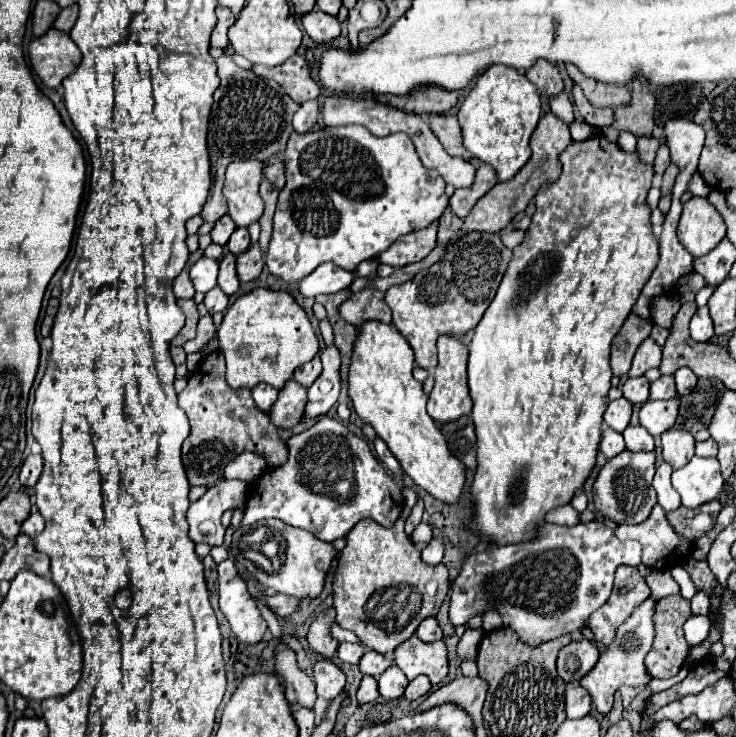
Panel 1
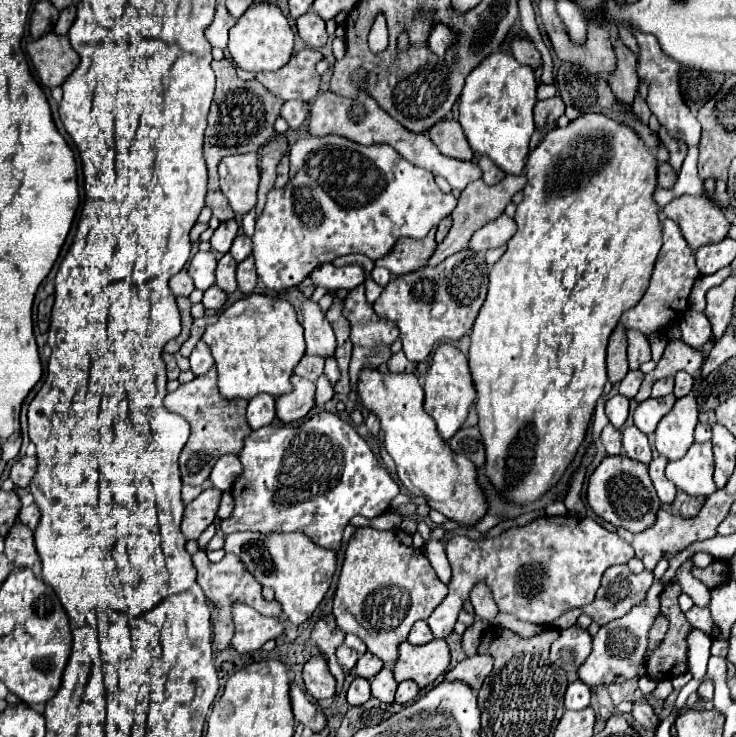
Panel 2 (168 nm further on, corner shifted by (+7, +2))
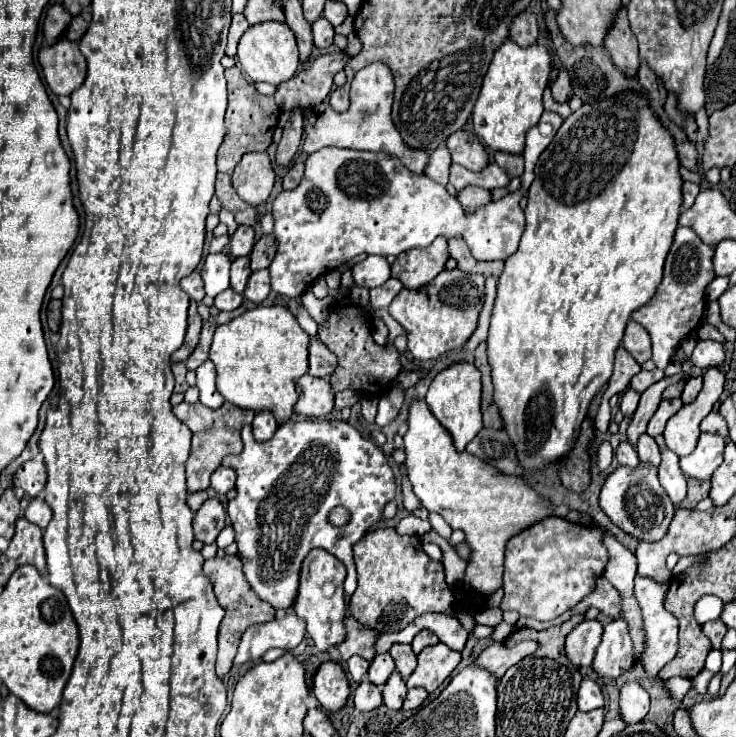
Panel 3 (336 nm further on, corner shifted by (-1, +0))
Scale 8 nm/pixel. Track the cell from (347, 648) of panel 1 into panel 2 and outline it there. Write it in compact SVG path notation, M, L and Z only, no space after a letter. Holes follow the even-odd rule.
M344 644L336 650L336 656L338 656L338 662L340 662L340 666L342 666L344 670L352 670L354 664L356 664L356 660L358 660L356 650L352 650L352 648L344 646Z

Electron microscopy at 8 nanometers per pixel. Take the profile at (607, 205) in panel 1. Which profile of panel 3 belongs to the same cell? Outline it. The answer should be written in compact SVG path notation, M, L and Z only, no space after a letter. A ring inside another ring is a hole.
M624 90L612 98L598 100L592 104L582 104L576 112L572 112L556 132L550 146L540 154L536 162L536 178L528 190L528 206L526 228L520 240L520 248L506 260L504 272L498 280L498 294L490 318L490 334L488 334L488 362L492 366L492 382L494 382L494 402L500 408L500 414L506 424L506 432L510 434L518 460L526 470L542 468L552 462L558 462L564 454L568 454L578 438L580 424L586 418L588 406L596 392L610 380L614 366L614 352L622 342L624 328L630 320L630 314L644 306L656 292L666 254L672 246L674 232L678 228L678 216L682 206L682 176L680 176L680 160L676 154L674 138L668 128L654 114L650 102L640 92Z

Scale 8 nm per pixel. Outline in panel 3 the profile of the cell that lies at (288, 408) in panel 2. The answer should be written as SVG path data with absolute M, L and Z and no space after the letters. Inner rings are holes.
M304 374L296 382L296 390L298 402L294 412L304 418L324 418L334 408L334 392L328 378L314 378Z

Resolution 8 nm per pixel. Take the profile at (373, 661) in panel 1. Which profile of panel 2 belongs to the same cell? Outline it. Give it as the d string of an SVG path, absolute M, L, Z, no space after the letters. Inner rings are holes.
M366 652L356 662L356 674L370 680L370 678L374 678L382 670L382 666L384 666L384 662L378 656L374 656L372 652Z

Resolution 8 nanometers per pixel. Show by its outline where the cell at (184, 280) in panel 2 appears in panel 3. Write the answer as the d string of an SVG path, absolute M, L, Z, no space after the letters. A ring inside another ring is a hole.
M194 270L190 276L182 278L180 286L182 286L182 290L184 290L192 300L202 302L202 298L204 298L204 282L202 282L198 270Z

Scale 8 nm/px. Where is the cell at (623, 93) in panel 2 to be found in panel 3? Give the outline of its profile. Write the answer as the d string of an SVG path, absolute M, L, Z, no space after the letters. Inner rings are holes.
M624 6L614 16L612 26L608 30L608 36L604 38L604 46L610 52L612 62L620 70L626 70L626 68L630 68L632 72L638 70L638 64L640 64L638 44L636 44L636 36L630 30L628 16L626 16L626 8Z

